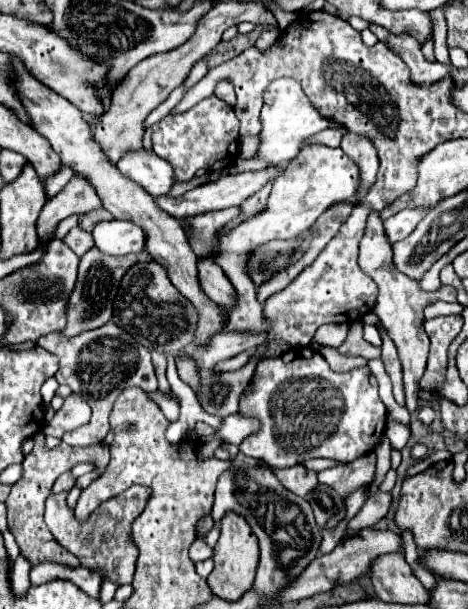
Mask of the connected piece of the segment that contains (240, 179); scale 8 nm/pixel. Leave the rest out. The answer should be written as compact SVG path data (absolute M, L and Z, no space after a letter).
M268 166L260 172L242 172L242 174L228 174L218 178L216 182L208 182L202 184L194 190L188 190L186 194L178 196L178 198L170 198L170 196L158 196L156 202L158 206L162 206L162 210L166 210L172 218L182 220L188 216L196 216L196 214L204 214L204 212L212 212L212 210L224 210L230 206L240 206L244 200L248 200L252 194L256 194L266 182L274 180L278 174L282 174L286 166Z

